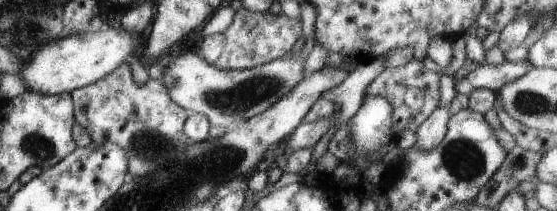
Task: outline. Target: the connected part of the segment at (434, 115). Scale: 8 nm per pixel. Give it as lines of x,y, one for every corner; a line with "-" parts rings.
448,106
436,107
426,120
415,128
415,143
419,149
433,149
433,146
444,138
448,119
452,116
448,111

